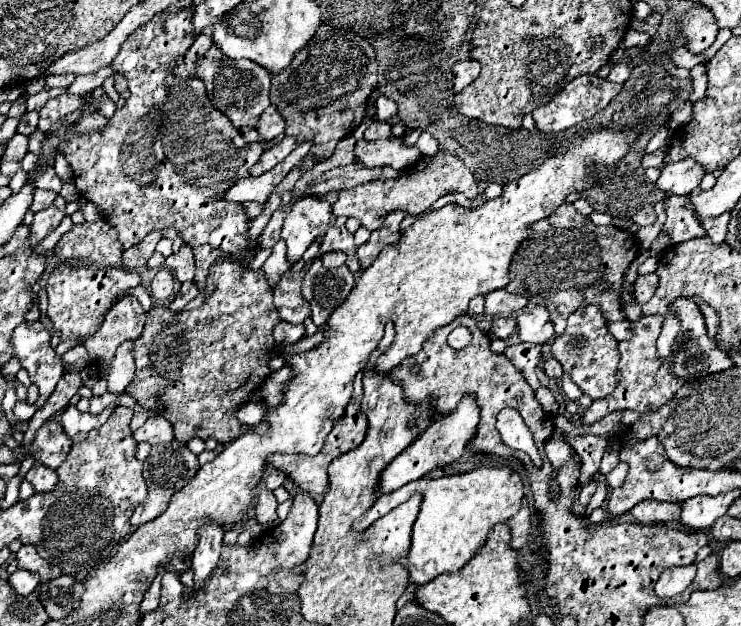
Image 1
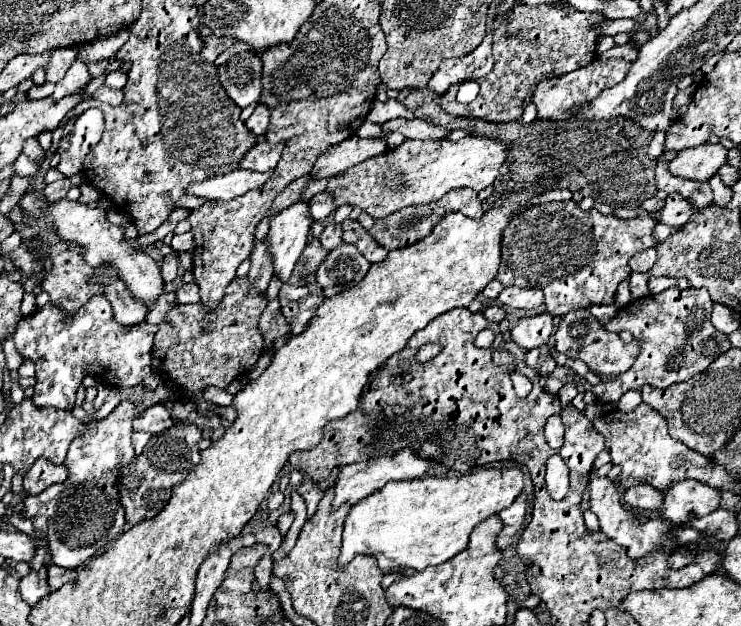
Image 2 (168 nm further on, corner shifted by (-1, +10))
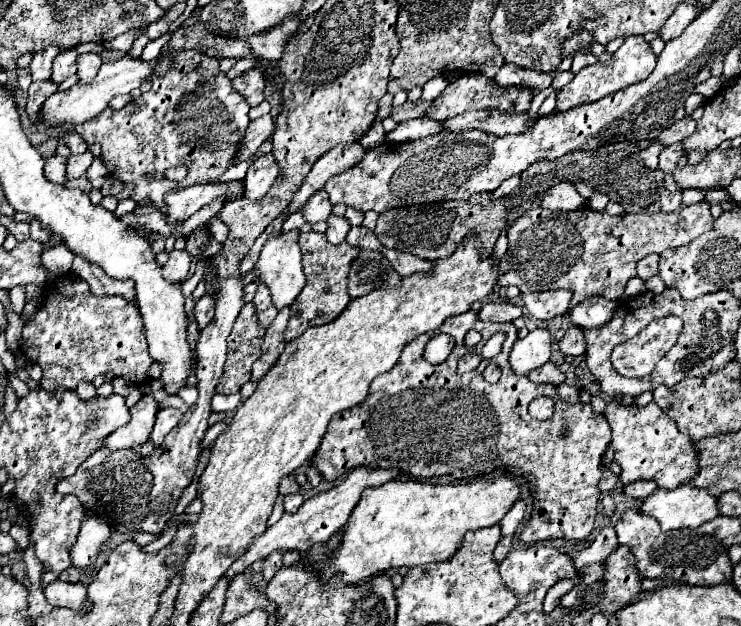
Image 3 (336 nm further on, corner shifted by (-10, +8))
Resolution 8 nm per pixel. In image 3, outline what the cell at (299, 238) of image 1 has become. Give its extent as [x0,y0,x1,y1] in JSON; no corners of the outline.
[256,228,306,310]

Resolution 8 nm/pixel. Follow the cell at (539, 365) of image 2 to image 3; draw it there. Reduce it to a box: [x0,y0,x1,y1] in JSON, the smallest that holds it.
[528,362,564,386]

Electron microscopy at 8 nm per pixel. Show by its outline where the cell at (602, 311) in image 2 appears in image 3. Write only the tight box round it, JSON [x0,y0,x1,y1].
[570,296,616,328]

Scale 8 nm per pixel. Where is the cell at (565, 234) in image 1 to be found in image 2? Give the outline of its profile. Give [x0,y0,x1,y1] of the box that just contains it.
[497,200,659,316]

